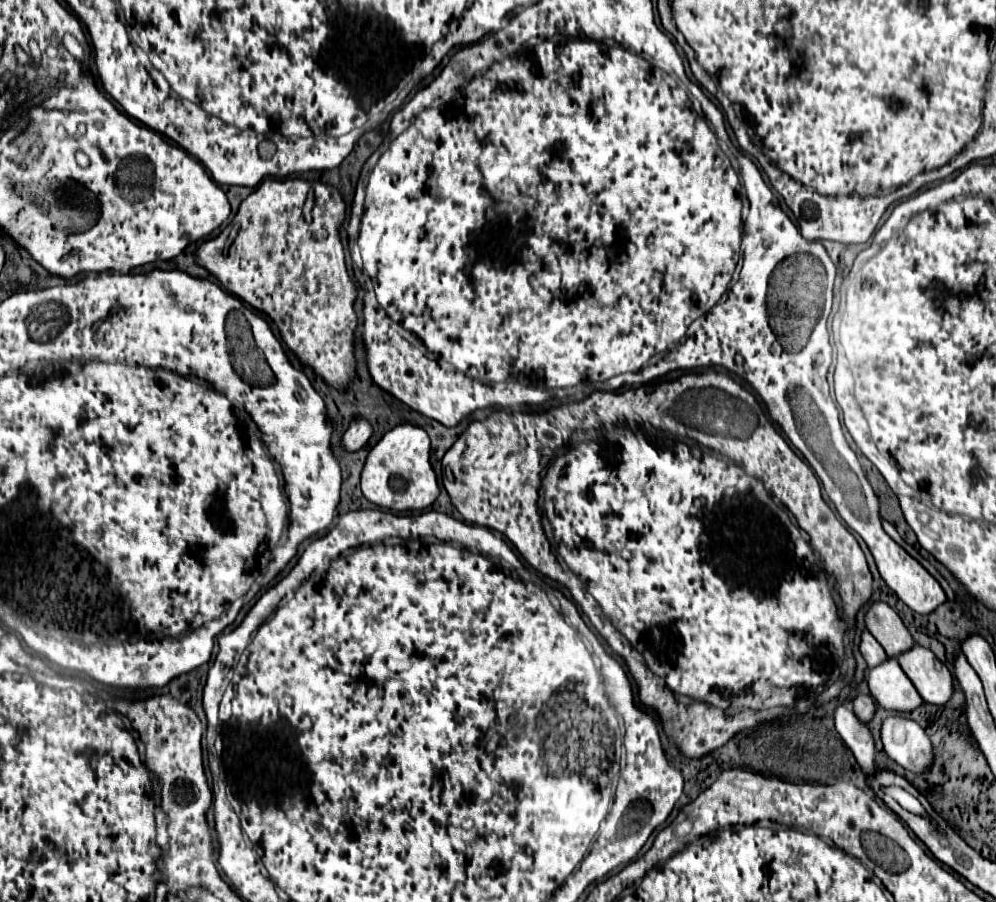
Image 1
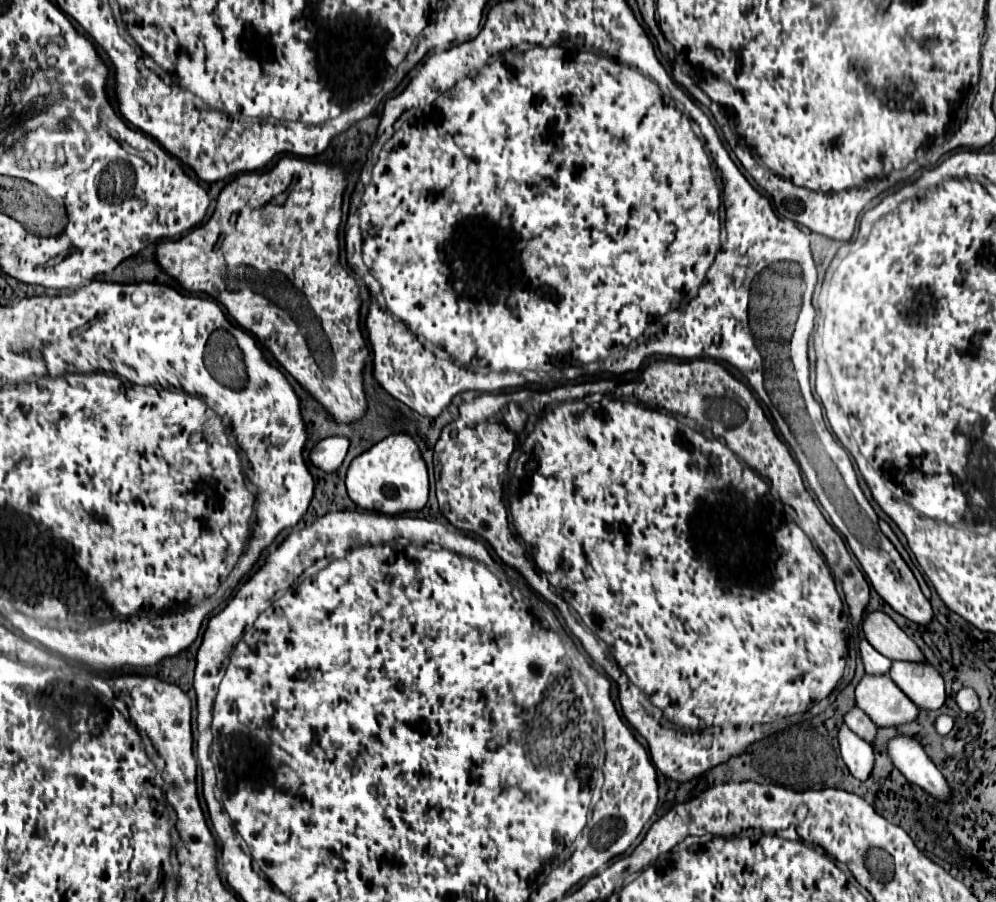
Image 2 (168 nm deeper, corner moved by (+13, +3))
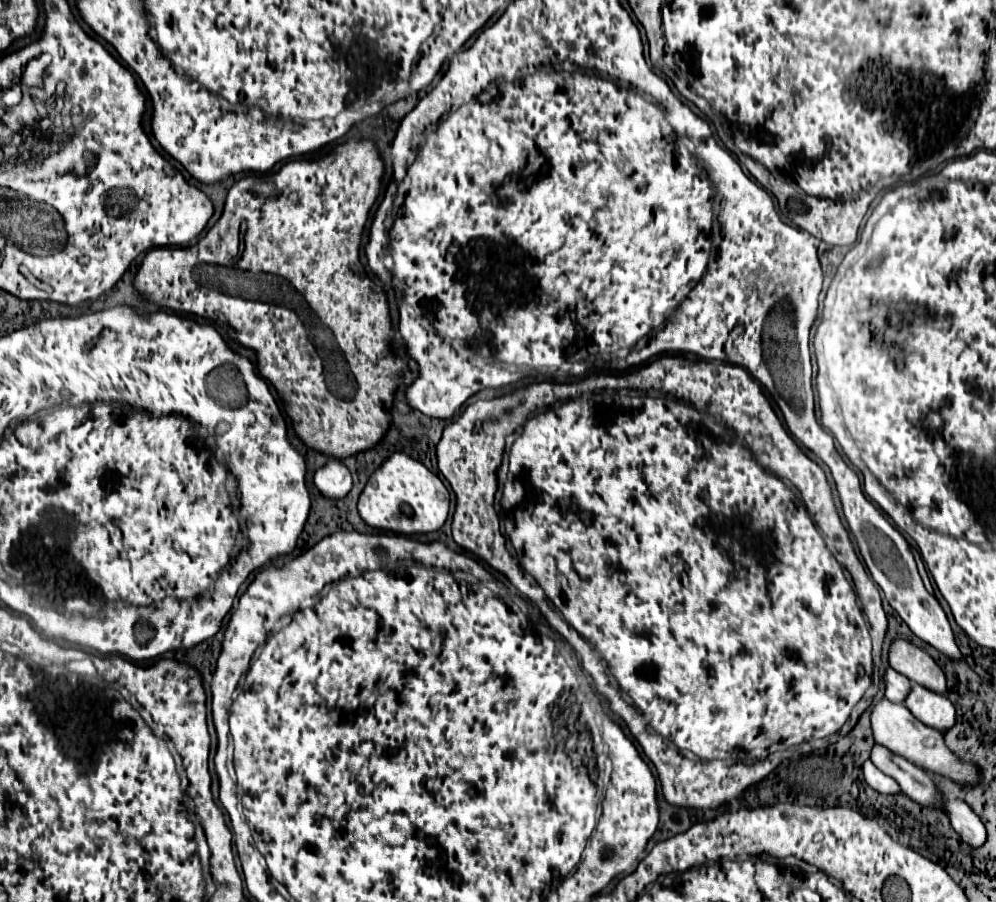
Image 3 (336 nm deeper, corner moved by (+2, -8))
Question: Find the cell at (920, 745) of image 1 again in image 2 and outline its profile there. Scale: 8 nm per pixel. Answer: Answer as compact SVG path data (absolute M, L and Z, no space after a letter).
M898 734L888 740L886 752L892 760L892 764L906 776L908 782L924 788L934 798L948 800L948 784L940 770L932 764L932 760L926 756L922 744L914 740L908 734Z

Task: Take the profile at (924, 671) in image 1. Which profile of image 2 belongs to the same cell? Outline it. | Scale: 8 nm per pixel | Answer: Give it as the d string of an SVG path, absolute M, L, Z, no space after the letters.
M892 662L890 678L922 710L938 710L944 700L942 674L930 662Z

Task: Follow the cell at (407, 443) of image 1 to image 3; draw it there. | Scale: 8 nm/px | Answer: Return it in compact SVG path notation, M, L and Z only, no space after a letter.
M395 453L379 471L375 471L363 493L359 495L359 515L375 529L395 531L403 535L433 533L441 529L449 515L449 491L443 481L435 477L423 463L411 459L405 453Z

